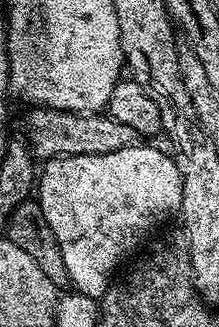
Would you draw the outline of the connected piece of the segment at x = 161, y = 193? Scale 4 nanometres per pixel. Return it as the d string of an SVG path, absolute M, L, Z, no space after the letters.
M133 145L114 153L101 155L65 155L62 159L47 160L38 171L38 202L40 214L62 249L66 261L68 282L79 294L94 300L103 299L116 266L155 229L159 223L175 216L182 205L182 177L178 165L167 150Z

